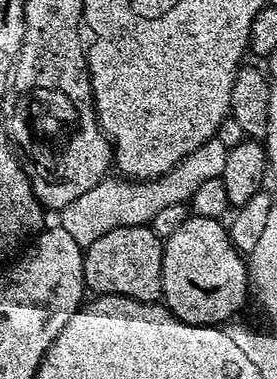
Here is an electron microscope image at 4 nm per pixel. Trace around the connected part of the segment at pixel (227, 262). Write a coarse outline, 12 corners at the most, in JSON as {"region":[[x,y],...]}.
{"region":[[190,216],[163,245],[176,318],[228,323],[251,294],[224,221]]}

